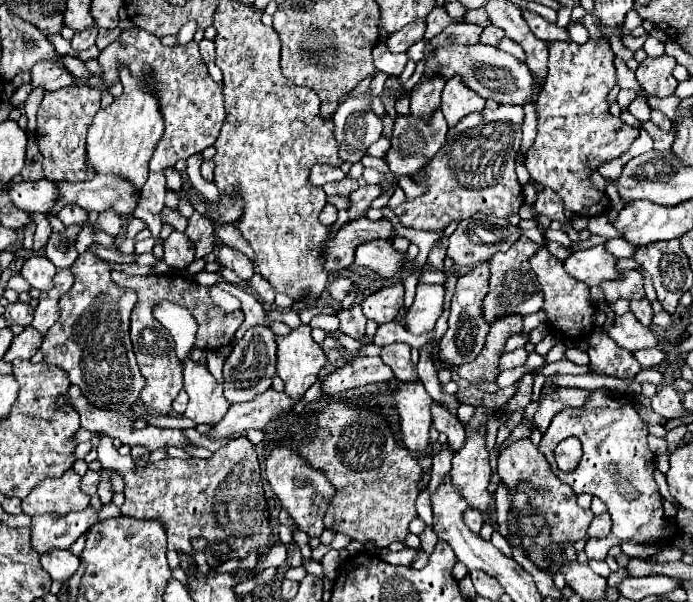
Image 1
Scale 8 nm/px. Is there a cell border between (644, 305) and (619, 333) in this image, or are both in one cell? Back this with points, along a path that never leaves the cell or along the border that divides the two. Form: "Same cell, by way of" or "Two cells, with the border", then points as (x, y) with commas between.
Two cells, with the border (631, 311), (633, 314), (635, 314), (636, 319), (639, 319), (639, 322), (641, 324), (644, 324), (645, 326), (652, 326)

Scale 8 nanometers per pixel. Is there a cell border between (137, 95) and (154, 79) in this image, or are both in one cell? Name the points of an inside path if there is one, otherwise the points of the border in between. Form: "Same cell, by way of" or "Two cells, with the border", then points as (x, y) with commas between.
Two cells, with the border (126, 68), (136, 79), (140, 80), (144, 87), (148, 88), (148, 91), (152, 92), (152, 95), (158, 100), (160, 112)

